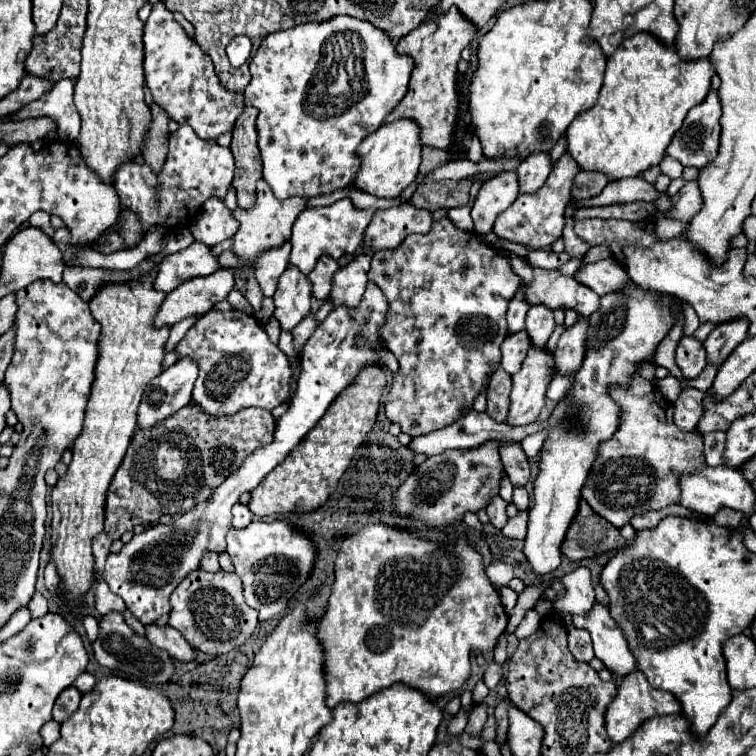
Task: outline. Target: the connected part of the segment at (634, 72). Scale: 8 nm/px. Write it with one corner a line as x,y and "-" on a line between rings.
642,32
624,40
622,48
608,58
598,102
590,110
582,112
566,130
566,150
570,156
574,156
580,170
596,170
606,174
608,180
622,180
640,176
644,170
662,162
672,136
682,126
688,110
706,98
710,78
714,76
714,68
708,58
698,62
682,62
674,50
674,46
662,46
652,34

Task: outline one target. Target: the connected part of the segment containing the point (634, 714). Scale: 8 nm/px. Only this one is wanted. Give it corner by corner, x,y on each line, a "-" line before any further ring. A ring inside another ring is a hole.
636,670
632,674
626,676
626,680
622,680
616,698
610,702
608,710
606,710
606,730
612,742
624,742
626,738
630,738
638,726
654,716
666,716
666,714
680,714
680,702
666,690
656,690
648,684
646,676

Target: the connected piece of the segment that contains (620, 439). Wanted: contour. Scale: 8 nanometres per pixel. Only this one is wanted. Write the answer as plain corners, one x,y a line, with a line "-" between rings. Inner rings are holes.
638,374
628,390
614,388
612,398
622,406
620,428
606,444
602,444
598,460
582,490
582,498
594,512
620,528
636,514
676,504
680,498
680,474
700,470
706,466
706,460
702,454
702,434
676,428
672,404
662,398
650,380
644,380

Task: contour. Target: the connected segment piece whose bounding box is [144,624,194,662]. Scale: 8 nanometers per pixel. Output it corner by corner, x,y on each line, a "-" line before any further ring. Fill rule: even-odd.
146,624
146,638
150,644
154,644
156,648
166,650
172,658
182,660
182,662
190,662
194,660
194,648
184,640
184,636
168,626
158,626
158,624

